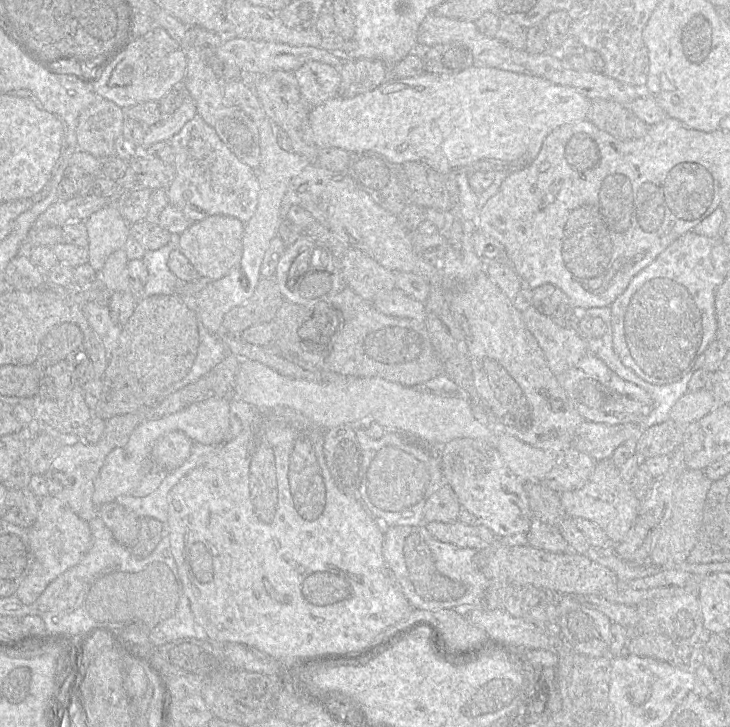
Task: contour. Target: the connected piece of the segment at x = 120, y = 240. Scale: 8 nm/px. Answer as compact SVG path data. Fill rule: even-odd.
M119 204L94 212L85 224L89 237L88 263L99 273L109 255L125 246L130 224L122 216Z

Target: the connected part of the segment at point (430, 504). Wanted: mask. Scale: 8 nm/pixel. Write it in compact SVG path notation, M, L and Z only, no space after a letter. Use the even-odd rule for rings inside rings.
M449 485L436 491L424 506L424 516L427 523L457 523L462 507L456 494Z

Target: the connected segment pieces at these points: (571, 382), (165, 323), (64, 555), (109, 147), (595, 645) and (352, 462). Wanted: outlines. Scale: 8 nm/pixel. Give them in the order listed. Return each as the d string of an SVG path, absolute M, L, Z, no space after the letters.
M589 352L574 367L557 377L584 420L610 425L642 423L653 409L653 400L644 389L620 378L600 358Z
M155 295L139 298L103 374L103 390L96 416L108 420L158 403L158 396L166 388L188 374L198 345L197 314L181 297Z
M47 495L39 499L37 518L27 532L32 566L15 595L23 604L31 605L51 582L81 561L91 547L91 531L89 522L79 518L59 499Z
M99 98L79 116L76 128L78 149L96 158L115 155L115 142L122 135L124 109Z
M563 595L557 598L558 627L577 653L591 658L609 656L610 647L610 619L599 611L584 607L576 601L575 595Z
M345 424L334 427L325 432L324 439L326 462L336 486L344 494L359 498L362 453L356 428Z

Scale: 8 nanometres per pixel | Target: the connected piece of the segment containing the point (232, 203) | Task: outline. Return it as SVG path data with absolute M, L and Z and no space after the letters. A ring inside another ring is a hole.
M198 114L170 140L175 152L175 177L167 188L169 204L190 221L214 215L232 216L246 224L254 215L259 196L255 171L224 145L215 130Z

